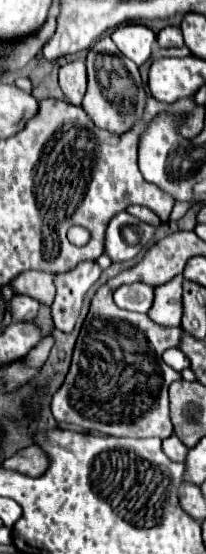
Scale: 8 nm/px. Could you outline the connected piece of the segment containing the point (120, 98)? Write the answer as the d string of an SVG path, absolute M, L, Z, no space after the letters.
M102 37L90 47L86 67L88 67L88 91L84 95L82 109L86 111L90 121L98 129L106 129L108 133L114 135L130 131L136 125L136 121L140 121L146 107L146 91L144 95L136 95L140 83L138 67L128 57L118 53L118 47L110 37Z

